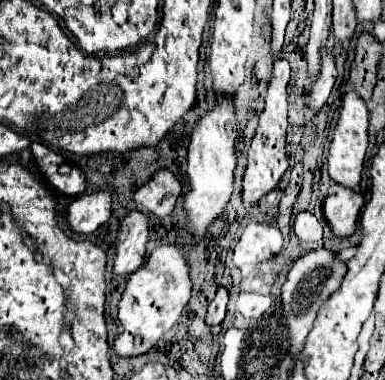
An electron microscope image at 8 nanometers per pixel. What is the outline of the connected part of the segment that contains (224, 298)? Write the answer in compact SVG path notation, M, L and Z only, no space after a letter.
M218 288L214 300L208 306L208 314L206 314L206 324L208 326L222 324L224 314L226 314L226 304L228 304L228 290L226 288Z

